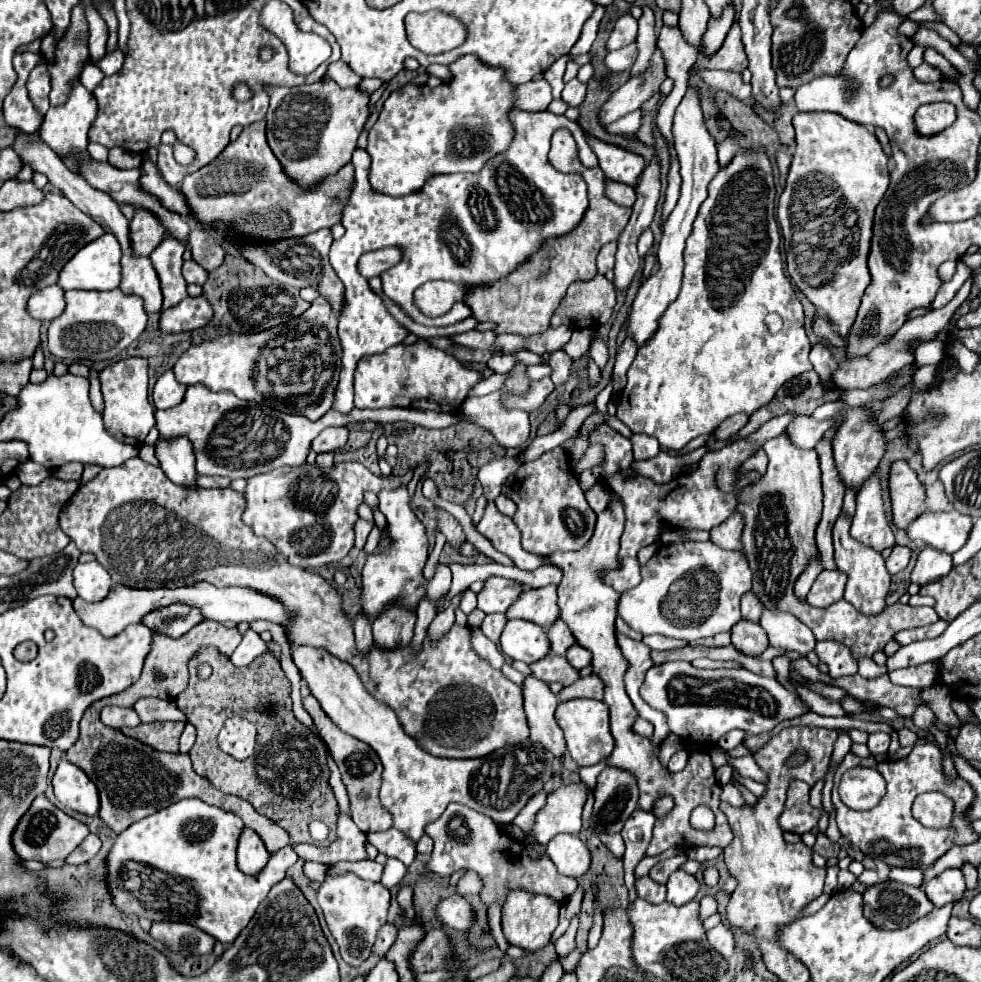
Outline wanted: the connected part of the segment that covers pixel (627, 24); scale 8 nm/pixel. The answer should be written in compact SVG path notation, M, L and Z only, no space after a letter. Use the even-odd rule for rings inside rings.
M627 13L627 15L619 17L619 21L615 23L605 47L607 47L607 51L621 49L621 47L633 43L635 39L637 39L637 19Z

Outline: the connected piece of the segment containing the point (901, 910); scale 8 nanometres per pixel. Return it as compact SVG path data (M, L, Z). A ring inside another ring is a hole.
M885 881L873 885L863 895L865 915L879 929L901 929L933 911L921 887Z

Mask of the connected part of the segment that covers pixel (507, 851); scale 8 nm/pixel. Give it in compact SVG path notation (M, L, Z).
M451 803L445 809L445 813L437 819L437 823L427 825L425 833L435 841L435 849L431 853L431 861L427 869L431 873L437 873L437 869L473 869L477 871L485 881L485 887L481 891L481 899L485 905L491 905L493 901L503 903L511 887L525 889L531 893L551 895L561 903L567 901L577 889L577 879L561 875L549 857L541 857L539 861L529 859L525 845L509 839L497 827L497 823L491 821L487 815L471 807L465 807L461 803Z

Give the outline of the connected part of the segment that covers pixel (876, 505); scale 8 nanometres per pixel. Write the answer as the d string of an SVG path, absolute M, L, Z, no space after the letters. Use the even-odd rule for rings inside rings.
M877 471L863 481L857 493L857 511L853 515L851 535L879 553L887 547L895 547L895 535L885 515L883 487Z

